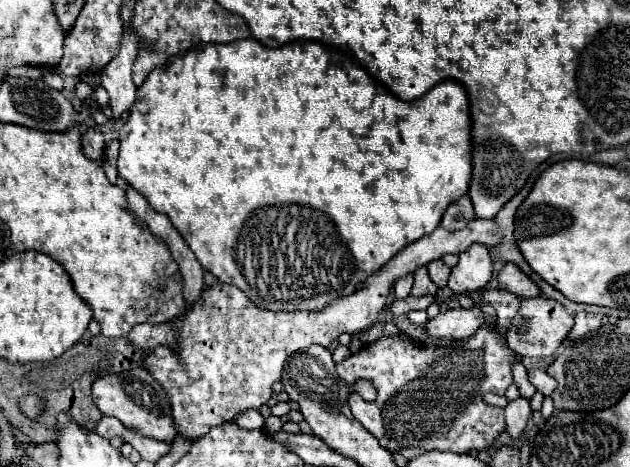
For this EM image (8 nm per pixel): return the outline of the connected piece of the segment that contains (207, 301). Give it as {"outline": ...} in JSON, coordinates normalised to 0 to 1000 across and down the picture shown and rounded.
{"outline":[[[754,465],[754,473],[744,473],[744,482],[729,495],[710,495],[710,490],[694,486],[681,507],[668,507],[668,516],[659,516],[656,525],[643,529],[608,576],[592,585],[592,593],[586,593],[579,602],[576,619],[567,619],[554,636],[538,636],[535,645],[522,649],[519,657],[513,657],[506,666],[433,670],[433,666],[405,657],[389,636],[389,627],[383,619],[376,619],[373,610],[341,606],[322,623],[322,636],[313,645],[313,653],[303,662],[303,670],[297,670],[287,687],[278,687],[284,717],[287,717],[284,752],[271,752],[268,743],[246,743],[233,760],[230,786],[271,846],[271,876],[275,876],[281,927],[287,936],[322,936],[332,927],[332,919],[354,910],[357,901],[370,901],[376,884],[383,884],[389,876],[411,876],[414,867],[421,867],[433,846],[433,833],[430,833],[433,820],[446,812],[452,769],[459,760],[465,760],[468,752],[478,752],[497,734],[522,743],[529,730],[535,730],[535,722],[541,713],[560,717],[579,700],[589,700],[595,692],[598,675],[605,670],[605,662],[611,657],[617,619],[630,602],[630,593],[656,585],[659,576],[665,576],[690,555],[700,555],[710,542],[729,546],[729,542],[735,542],[735,533],[744,533],[744,525],[760,520],[760,525],[770,525],[779,533],[779,529],[789,529],[795,516],[798,516],[798,495],[786,478],[786,469],[757,469]]]}

